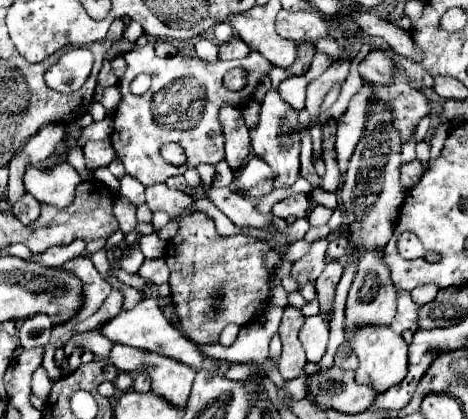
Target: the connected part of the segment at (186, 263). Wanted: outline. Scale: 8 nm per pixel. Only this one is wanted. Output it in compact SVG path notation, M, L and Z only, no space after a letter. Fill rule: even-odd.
M190 214L190 216L182 218L180 230L168 244L166 262L170 268L170 290L172 290L172 302L176 306L176 314L180 316L184 334L194 344L216 344L224 326L228 326L228 324L246 326L264 314L264 310L270 302L270 270L264 264L264 256L270 250L272 248L268 244L264 244L262 240L252 238L248 234L220 236L214 228L214 222L204 214ZM218 290L224 292L224 296L220 296L222 314L218 318L208 318L206 314L212 312L212 304L216 300Z

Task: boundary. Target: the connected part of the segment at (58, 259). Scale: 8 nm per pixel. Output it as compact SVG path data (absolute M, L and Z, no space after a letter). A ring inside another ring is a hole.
M74 240L72 244L66 244L66 246L52 246L48 248L46 252L40 252L36 256L36 260L44 266L50 266L50 268L62 268L68 260L72 258L78 258L82 252L84 252L86 244L82 240Z

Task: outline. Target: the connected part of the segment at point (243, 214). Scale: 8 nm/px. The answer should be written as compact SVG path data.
M212 186L208 192L208 200L224 212L236 226L252 226L252 228L272 228L272 216L258 214L254 210L254 202L250 198L240 196L232 188L216 188Z

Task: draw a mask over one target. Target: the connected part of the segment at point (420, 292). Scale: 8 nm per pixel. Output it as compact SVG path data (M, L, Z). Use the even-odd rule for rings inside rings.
M426 284L426 286L418 286L418 288L414 288L410 294L412 294L412 300L420 306L420 304L428 304L428 302L432 302L434 296L436 296L436 292L438 292L438 288L436 288L434 284Z

